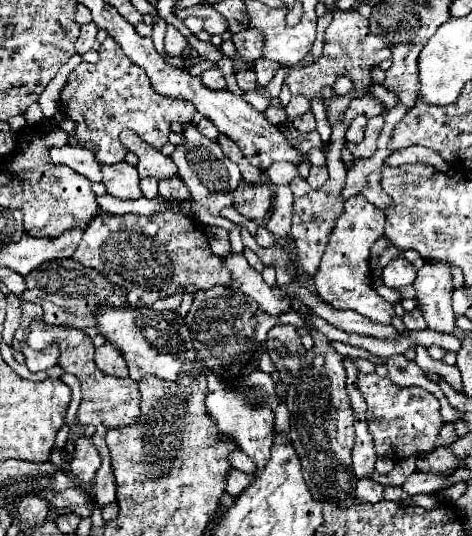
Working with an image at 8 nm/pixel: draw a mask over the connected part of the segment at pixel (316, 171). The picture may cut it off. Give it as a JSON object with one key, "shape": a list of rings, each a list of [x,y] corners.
{"shape":[[[312,166],[308,182],[312,188],[320,188],[328,180],[328,168],[326,166]]]}

